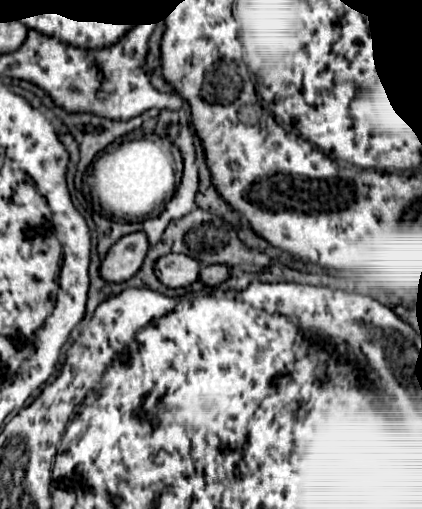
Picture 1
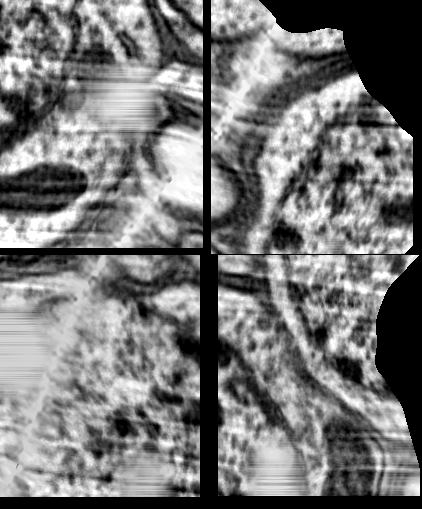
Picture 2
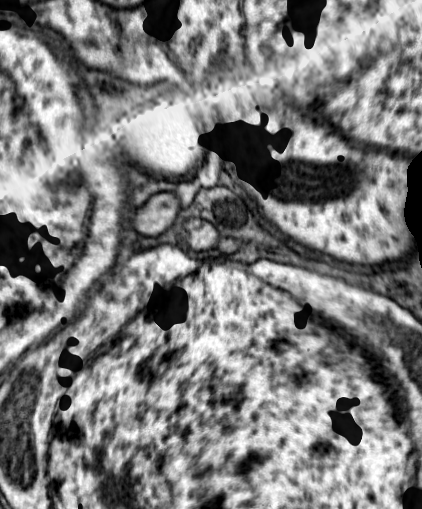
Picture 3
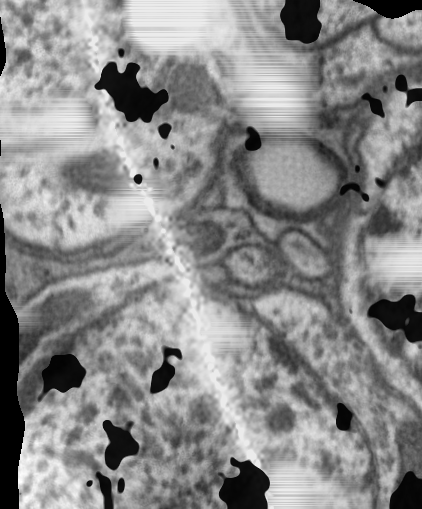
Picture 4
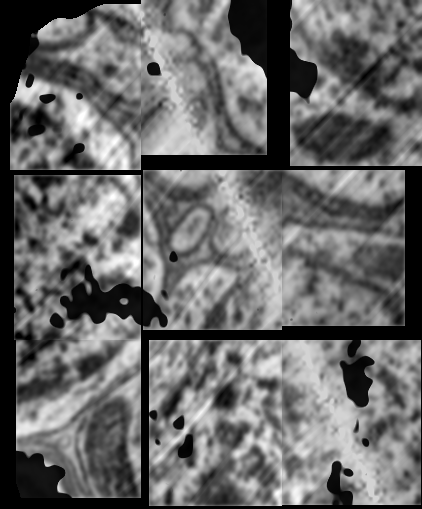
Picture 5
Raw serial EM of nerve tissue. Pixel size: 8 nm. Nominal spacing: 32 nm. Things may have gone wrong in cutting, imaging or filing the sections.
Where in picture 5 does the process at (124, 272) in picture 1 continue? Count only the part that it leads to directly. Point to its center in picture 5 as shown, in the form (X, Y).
(185, 237)

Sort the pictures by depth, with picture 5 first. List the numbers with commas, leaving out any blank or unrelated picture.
5, 4, 2, 3, 1

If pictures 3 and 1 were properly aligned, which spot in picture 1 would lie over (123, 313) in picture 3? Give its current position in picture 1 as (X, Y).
(97, 364)

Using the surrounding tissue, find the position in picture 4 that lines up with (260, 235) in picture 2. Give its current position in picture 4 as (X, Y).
(356, 222)

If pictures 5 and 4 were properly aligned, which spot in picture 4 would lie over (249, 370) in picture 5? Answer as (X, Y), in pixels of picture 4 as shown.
(248, 397)

